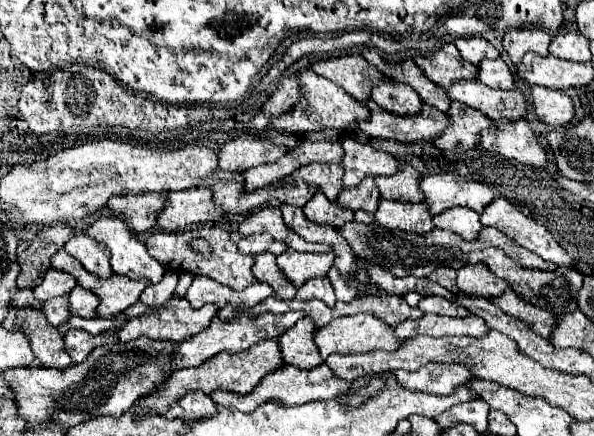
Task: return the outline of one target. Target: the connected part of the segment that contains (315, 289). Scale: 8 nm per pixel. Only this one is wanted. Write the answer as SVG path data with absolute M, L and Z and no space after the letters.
M320 277L320 279L308 279L296 293L298 301L308 301L308 299L320 299L324 301L328 307L332 307L336 303L336 295L334 289L330 285L328 277Z

